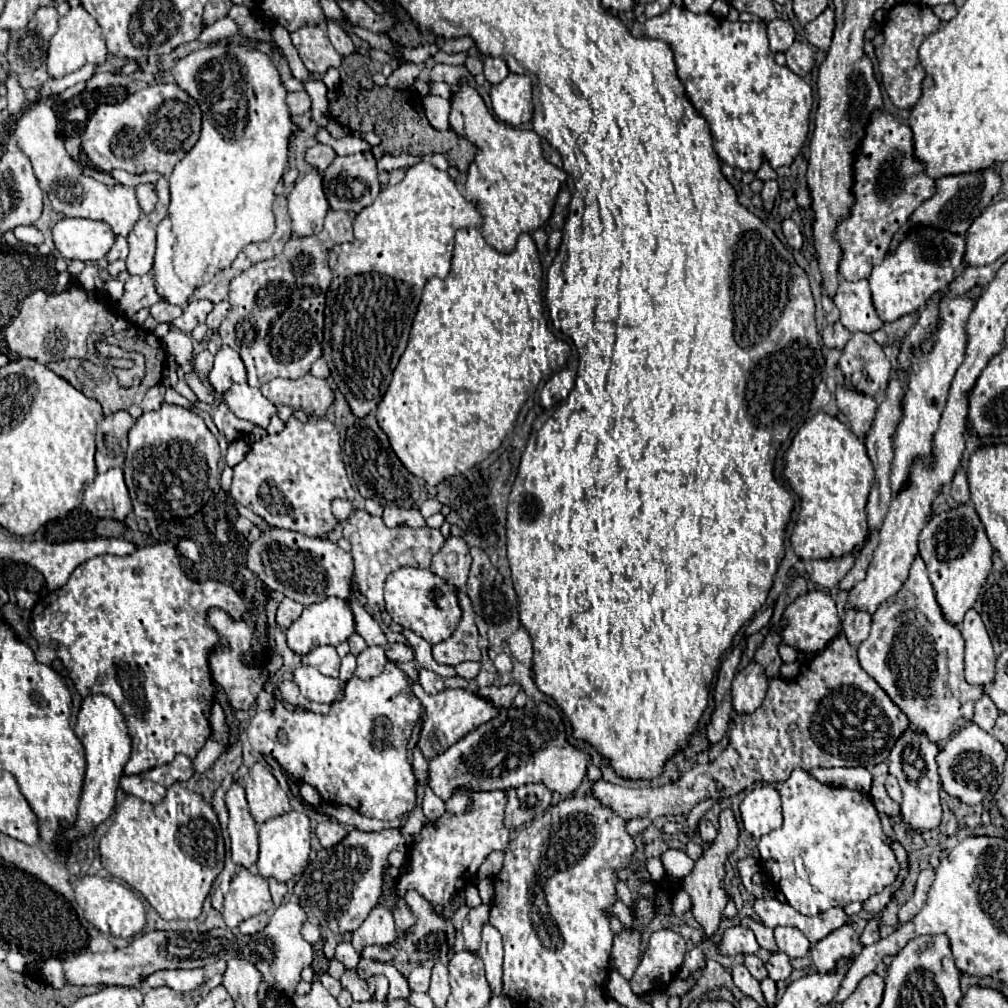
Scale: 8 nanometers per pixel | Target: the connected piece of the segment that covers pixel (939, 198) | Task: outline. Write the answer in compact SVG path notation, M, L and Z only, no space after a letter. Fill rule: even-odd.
M990 166L990 168L984 168L984 170L978 170L978 172L966 172L966 174L954 174L954 176L944 176L944 178L938 178L936 180L936 194L926 200L908 220L906 226L900 228L900 232L894 236L892 244L890 244L890 250L896 248L898 240L916 224L930 224L934 228L940 228L940 230L950 230L950 232L956 232L956 234L966 234L966 230L970 228L970 224L974 222L974 218L978 218L982 214L982 210L986 210L992 202L992 198L1000 192L1000 186L1002 186L1002 178L998 176L996 168Z

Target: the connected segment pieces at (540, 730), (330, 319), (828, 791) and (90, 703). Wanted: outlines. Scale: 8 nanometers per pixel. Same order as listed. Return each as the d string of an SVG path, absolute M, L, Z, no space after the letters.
M546 702L526 708L502 708L496 718L458 740L438 758L430 760L430 786L442 800L448 800L458 788L504 790L530 782L542 782L562 796L574 794L586 778L592 756L572 746L564 730L560 712Z
M422 160L418 162L416 166L408 168L404 180L396 186L386 186L384 190L380 190L378 198L366 206L354 220L354 238L356 242L354 244L340 244L340 246L334 246L330 250L330 264L336 264L332 268L332 284L330 284L330 292L326 294L326 322L324 322L324 342L322 342L322 348L324 348L324 358L330 366L330 372L332 372L332 378L338 386L338 390L344 394L352 414L356 418L362 418L362 416L368 416L382 400L390 380L392 380L392 370L390 370L390 360L392 360L392 354L394 358L398 360L400 354L406 350L406 342L408 342L408 332L412 328L412 320L416 316L416 308L420 304L420 298L422 298L422 290L424 290L424 284L438 276L438 278L446 278L448 272L450 272L450 260L452 260L452 250L454 250L454 234L456 234L456 228L474 228L474 226L482 226L482 214L478 212L478 204L476 202L468 202L456 188L454 180L448 176L448 172L442 172L438 170L436 166L432 166L428 160Z
M794 770L792 776L780 786L780 796L782 796L782 814L784 814L784 824L780 830L774 830L766 836L760 838L760 844L758 844L758 850L760 850L760 864L766 872L770 872L770 880L774 882L776 888L780 888L780 892L786 896L788 904L798 910L800 914L804 916L816 916L828 908L834 908L834 906L848 906L850 902L864 902L868 900L870 896L882 892L888 884L892 884L898 876L898 862L896 862L896 856L894 852L886 846L886 838L884 838L884 832L882 832L882 824L880 824L880 816L878 816L878 810L874 808L872 800L868 794L862 794L858 790L848 790L848 788L838 788L838 786L826 786L826 784L820 784L816 782L808 772L804 770Z
M92 694L84 698L74 732L86 750L86 778L82 788L82 800L78 806L76 826L66 832L66 838L70 842L76 842L78 836L88 834L92 828L96 828L100 822L104 822L110 816L116 804L114 798L116 798L118 780L122 776L124 764L130 758L130 736L128 736L126 718L116 708L116 704L104 694Z

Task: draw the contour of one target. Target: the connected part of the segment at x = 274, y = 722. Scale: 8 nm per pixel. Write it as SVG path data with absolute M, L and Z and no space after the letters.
M388 662L382 674L370 680L356 676L348 680L342 700L332 702L328 714L300 708L288 710L274 694L262 690L256 698L256 714L248 726L248 740L254 750L272 756L290 776L314 786L324 802L350 806L366 818L394 820L416 806L416 778L408 762L408 740L420 716L420 700L412 694L406 674L394 662Z

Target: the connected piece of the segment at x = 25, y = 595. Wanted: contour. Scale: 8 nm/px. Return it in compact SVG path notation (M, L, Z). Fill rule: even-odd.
M18 590L16 592L16 598L18 598L18 606L20 608L26 608L26 610L32 610L32 606L36 602L36 594L32 594L28 590Z

